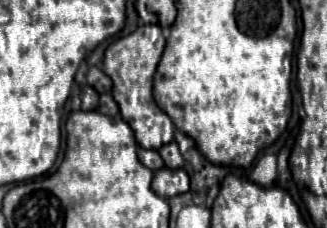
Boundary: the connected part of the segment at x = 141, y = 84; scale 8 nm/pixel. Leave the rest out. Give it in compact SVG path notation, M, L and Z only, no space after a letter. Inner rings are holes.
M158 24L145 25L119 38L105 50L103 72L113 80L113 98L121 108L123 120L133 128L135 140L141 148L153 148L173 141L175 126L172 120L155 104L153 98L153 74L163 52L164 37Z

